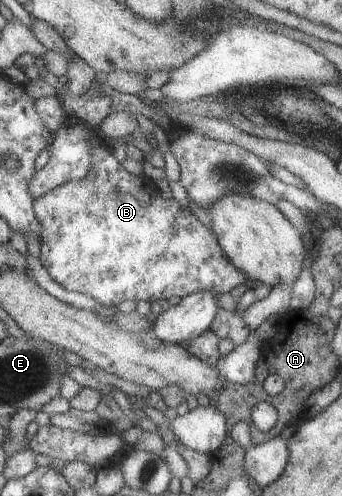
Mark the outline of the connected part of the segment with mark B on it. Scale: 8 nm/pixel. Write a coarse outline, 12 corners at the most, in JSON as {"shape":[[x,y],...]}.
{"shape":[[104,142],[33,199],[37,257],[107,308],[245,275]]}

